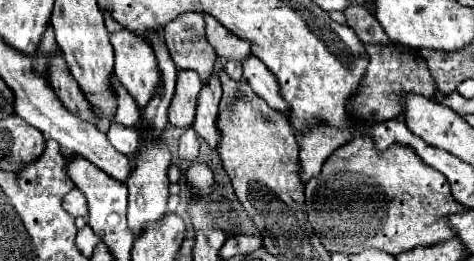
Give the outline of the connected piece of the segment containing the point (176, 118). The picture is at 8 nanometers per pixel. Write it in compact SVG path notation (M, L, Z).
M178 71L176 93L172 97L168 119L174 127L190 127L196 113L196 97L202 89L202 81L194 71Z

